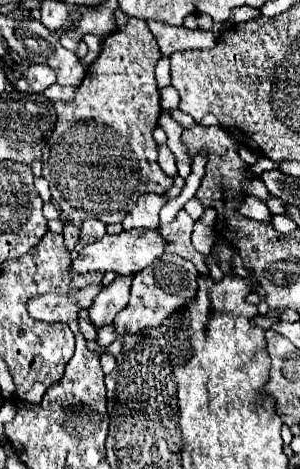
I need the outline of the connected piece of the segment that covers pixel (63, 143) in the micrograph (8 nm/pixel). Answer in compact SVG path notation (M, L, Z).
M128 19L124 27L116 29L104 39L100 57L86 69L86 77L80 83L76 97L72 101L54 103L56 127L42 149L42 175L50 181L52 201L56 201L74 223L64 227L64 241L70 251L76 247L80 227L86 219L100 219L106 225L122 223L128 209L136 205L136 199L142 193L164 195L174 185L174 179L168 177L158 165L158 145L152 137L152 131L156 129L158 117L162 113L154 79L154 67L160 57L158 43L146 21Z

